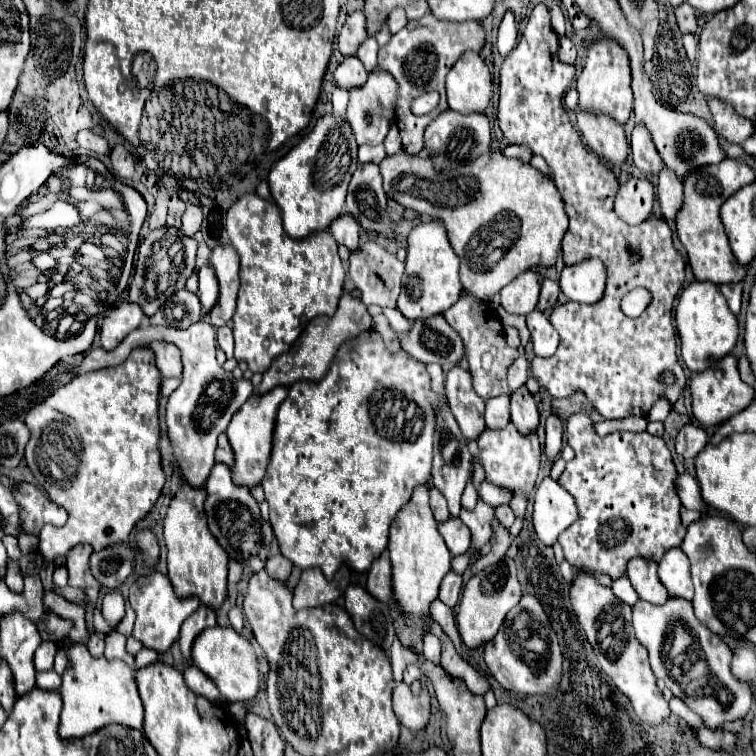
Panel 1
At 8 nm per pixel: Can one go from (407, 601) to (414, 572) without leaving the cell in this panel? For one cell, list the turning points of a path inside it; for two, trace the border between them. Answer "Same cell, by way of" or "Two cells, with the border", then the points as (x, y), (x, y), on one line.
Same cell, by way of (406, 587)

